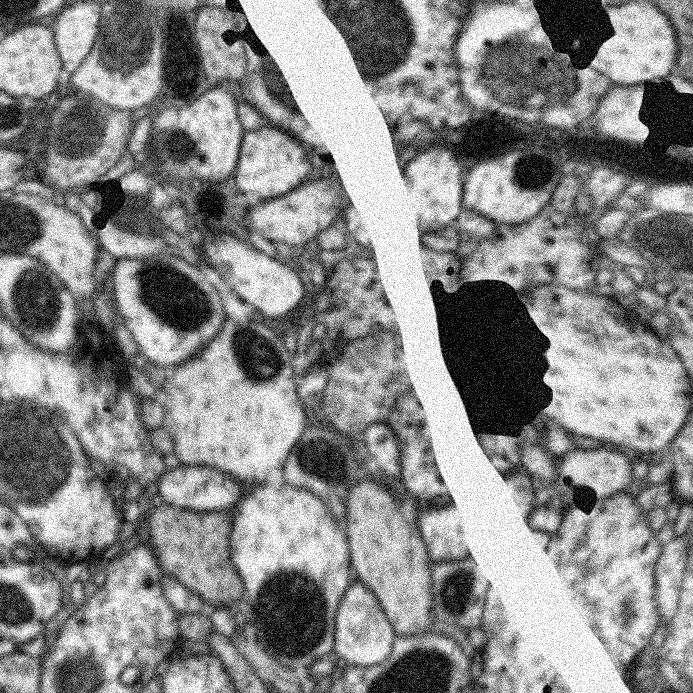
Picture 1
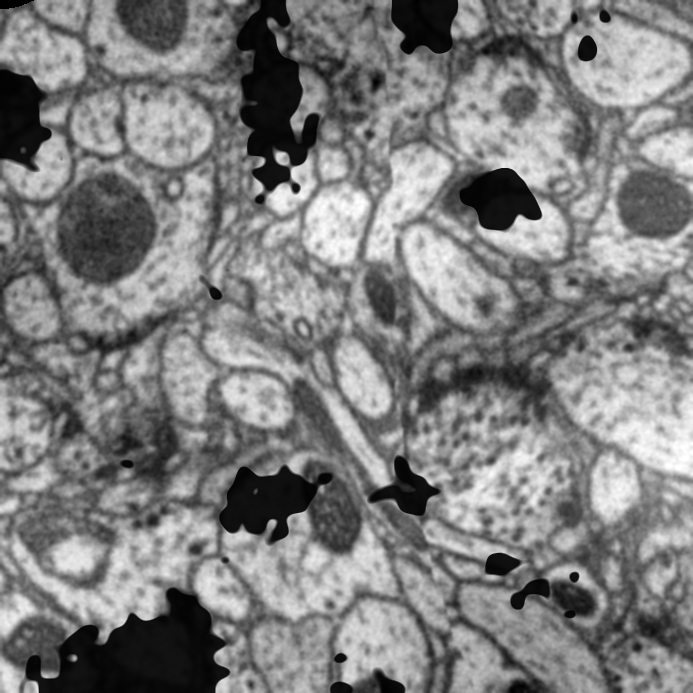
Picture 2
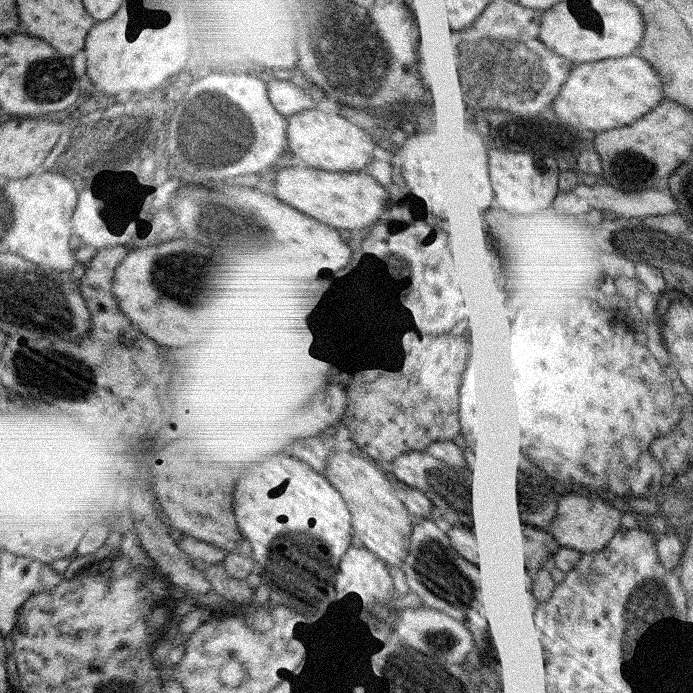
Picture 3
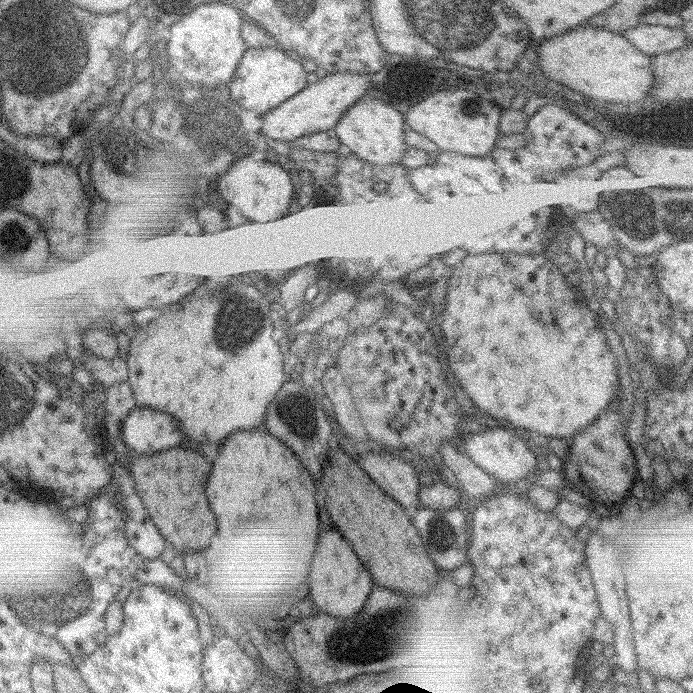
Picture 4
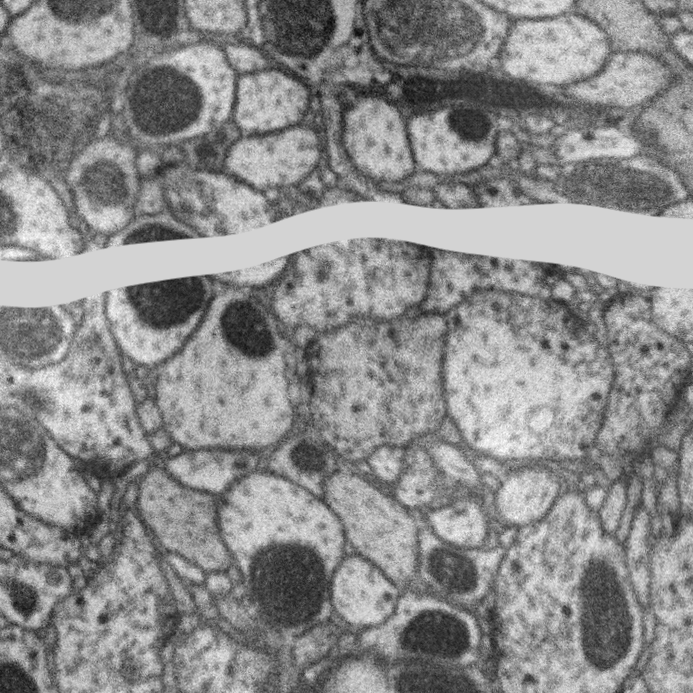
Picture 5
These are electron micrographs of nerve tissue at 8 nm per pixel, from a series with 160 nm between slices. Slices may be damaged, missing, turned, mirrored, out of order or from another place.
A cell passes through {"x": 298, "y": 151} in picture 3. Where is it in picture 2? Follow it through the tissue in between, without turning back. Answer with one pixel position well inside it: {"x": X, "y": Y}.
{"x": 335, "y": 221}

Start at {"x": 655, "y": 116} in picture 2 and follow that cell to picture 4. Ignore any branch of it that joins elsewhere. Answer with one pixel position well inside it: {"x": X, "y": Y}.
{"x": 654, "y": 40}

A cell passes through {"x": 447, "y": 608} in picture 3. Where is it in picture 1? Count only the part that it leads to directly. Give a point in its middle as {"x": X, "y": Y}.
{"x": 459, "y": 593}

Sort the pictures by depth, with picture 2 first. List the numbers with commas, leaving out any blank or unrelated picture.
2, 4, 1, 5, 3

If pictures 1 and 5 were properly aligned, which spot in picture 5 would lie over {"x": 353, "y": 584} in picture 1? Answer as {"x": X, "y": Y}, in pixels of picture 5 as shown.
{"x": 360, "y": 562}

